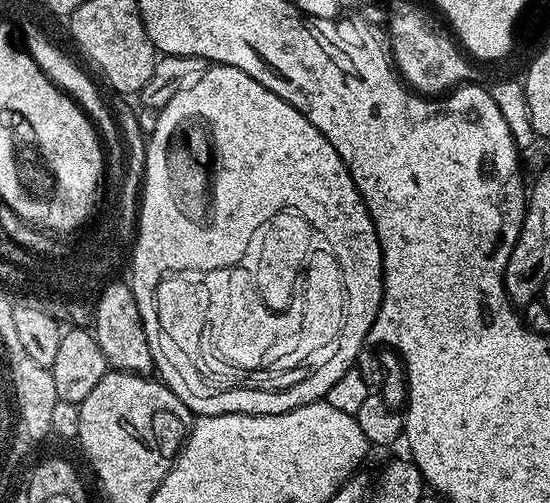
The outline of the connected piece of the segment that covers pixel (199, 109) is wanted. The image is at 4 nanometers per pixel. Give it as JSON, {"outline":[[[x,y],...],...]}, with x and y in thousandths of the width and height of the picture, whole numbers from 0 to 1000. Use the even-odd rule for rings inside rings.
{"outline":[[[384,129],[358,167],[349,167],[349,175],[335,175],[335,183],[313,191],[300,215],[287,221],[284,254],[269,268],[264,284],[264,348],[255,380],[247,487],[233,513],[233,559],[255,612],[258,642],[275,674],[285,666],[287,656],[287,620],[276,588],[289,575],[300,547],[316,533],[385,531],[425,521],[425,513],[440,505],[447,473],[462,465],[462,449],[469,449],[469,441],[476,441],[484,425],[498,425],[505,410],[520,410],[520,402],[549,402],[549,417],[556,417],[556,425],[576,443],[593,475],[605,483],[607,497],[613,497],[613,515],[629,543],[631,565],[640,557],[655,557],[655,565],[662,569],[658,604],[665,644],[680,640],[695,594],[695,495],[669,414],[625,318],[544,219],[509,199],[509,191],[480,175],[480,167],[458,159],[451,143],[436,143],[436,135],[420,131]],[[331,227],[375,227],[382,266],[387,274],[396,274],[396,314],[404,314],[404,330],[396,330],[396,410],[389,410],[389,451],[382,457],[360,457],[358,449],[347,449],[336,435],[302,433],[295,402],[287,394],[289,382],[302,386],[302,306],[295,306],[295,298],[302,298],[302,266],[309,266],[309,258],[316,258],[324,243],[331,243]]]}

